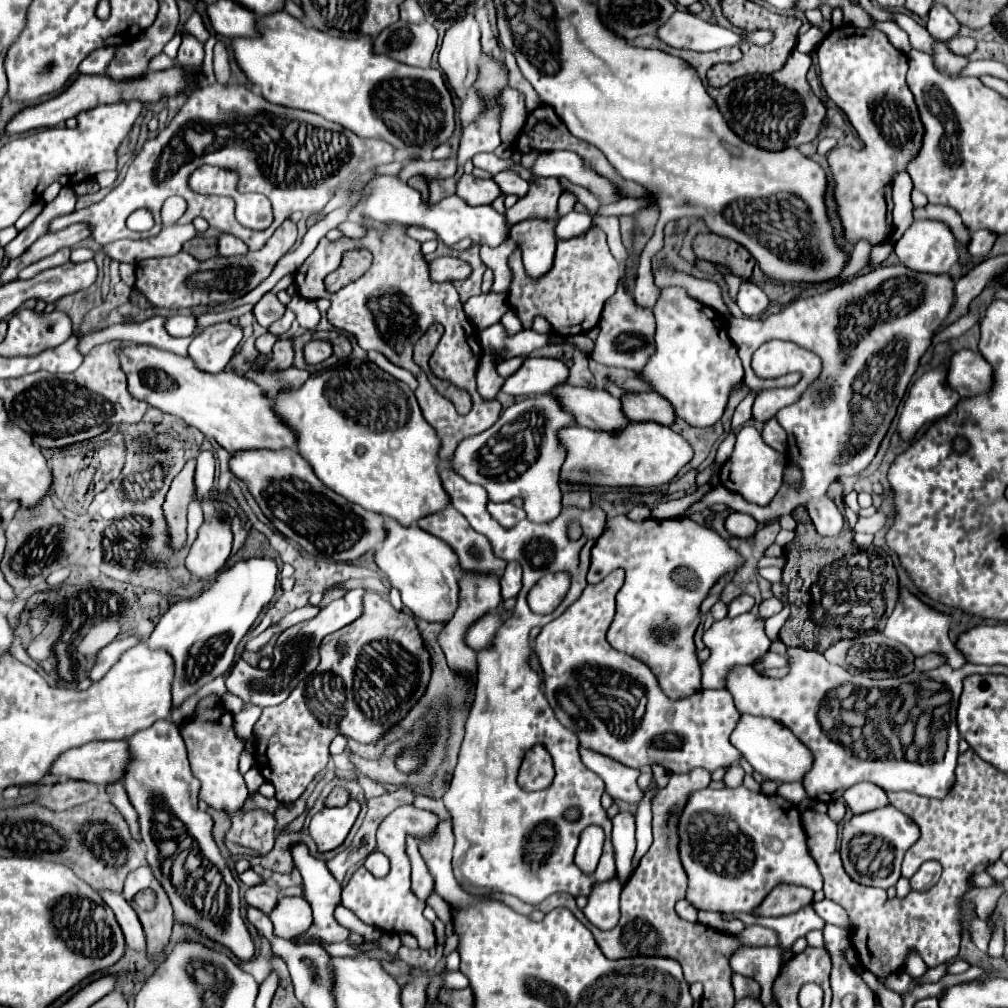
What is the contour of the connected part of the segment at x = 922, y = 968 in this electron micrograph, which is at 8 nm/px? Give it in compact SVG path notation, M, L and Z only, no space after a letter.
M910 953L908 959L906 959L906 965L904 965L904 971L906 971L908 975L912 975L912 977L914 977L914 975L916 975L916 977L922 977L922 975L926 975L928 967L926 967L926 963L922 961L920 955Z

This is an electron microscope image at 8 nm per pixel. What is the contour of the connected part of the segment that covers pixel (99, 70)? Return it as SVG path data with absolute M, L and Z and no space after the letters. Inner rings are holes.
M116 46L102 47L94 53L90 53L78 67L80 74L100 74L108 75L108 61L110 57L114 55L116 51Z

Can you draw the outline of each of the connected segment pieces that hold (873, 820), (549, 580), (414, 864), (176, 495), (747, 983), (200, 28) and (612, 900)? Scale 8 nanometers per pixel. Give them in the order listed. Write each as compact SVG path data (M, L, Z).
M888 805L886 809L874 809L870 813L854 815L848 823L844 823L840 843L846 873L850 873L850 877L862 885L874 885L882 889L896 885L896 881L900 879L900 865L904 853L918 839L918 833L918 825L892 805Z
M546 573L528 593L528 605L534 613L552 613L570 589L568 573Z
M412 837L406 839L408 847L406 852L411 862L411 889L413 893L422 901L426 902L426 899L434 891L434 881L428 873L425 861L420 857L418 853L418 845Z
M188 459L184 469L174 477L166 493L166 501L162 505L168 533L168 547L172 551L180 551L186 541L186 511L196 497L194 473L196 473L196 459Z
M734 973L734 993L736 993L736 999L744 999L744 997L760 999L760 985L752 977Z
M192 13L192 17L188 19L188 23L182 27L182 31L188 31L188 33L192 33L194 37L198 37L202 43L208 39L208 29L206 29L206 25L204 25L204 19L202 19L202 15L200 13Z
M618 879L594 887L594 893L590 893L588 905L584 907L584 915L592 925L596 925L602 931L610 931L618 925L620 891L622 885L618 883Z

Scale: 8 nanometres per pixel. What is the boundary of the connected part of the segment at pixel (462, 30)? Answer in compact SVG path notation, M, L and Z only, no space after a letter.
M474 15L456 21L444 35L440 47L440 67L448 77L448 85L456 97L464 97L478 75L480 57L480 25Z

